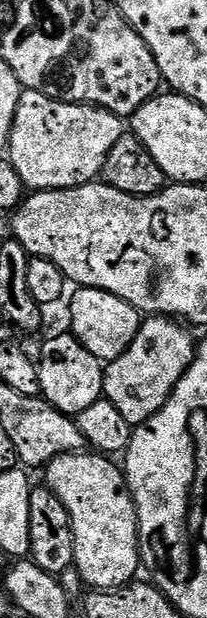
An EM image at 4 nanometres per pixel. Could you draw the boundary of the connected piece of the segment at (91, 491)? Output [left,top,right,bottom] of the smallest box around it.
[45,452,141,591]

